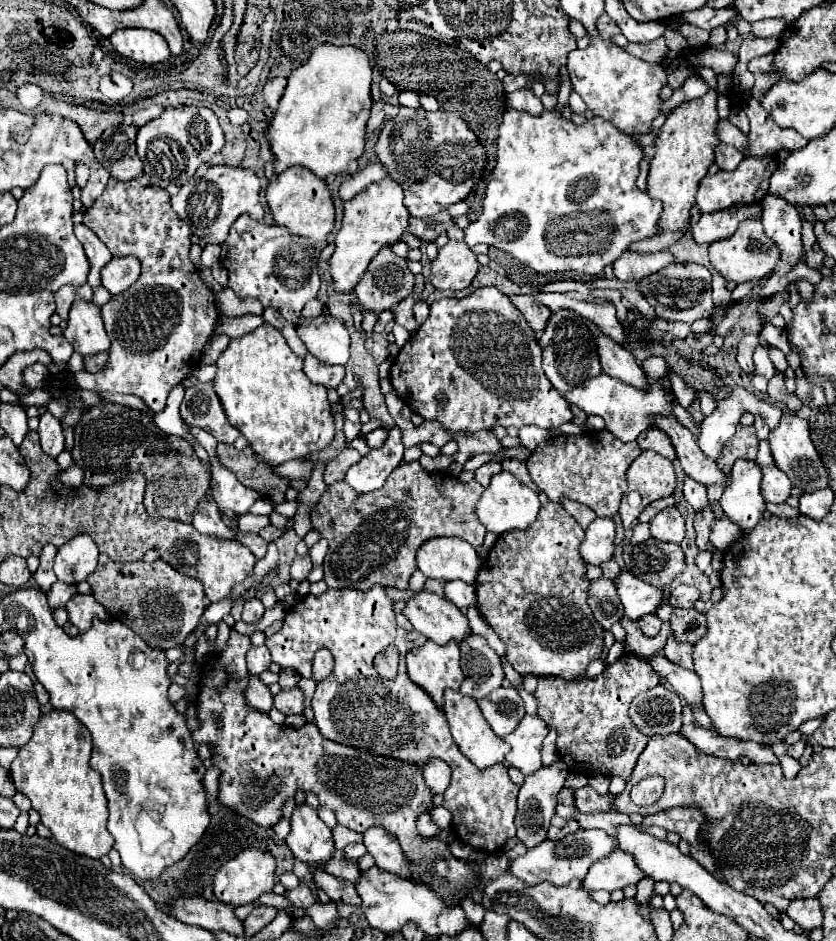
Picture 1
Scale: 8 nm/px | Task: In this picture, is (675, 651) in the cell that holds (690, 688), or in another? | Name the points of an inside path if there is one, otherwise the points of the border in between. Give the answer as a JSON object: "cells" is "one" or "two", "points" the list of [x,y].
{"cells":"two","points":[[664,655],[670,661],[672,661],[672,663],[675,663],[676,665],[683,667],[684,669],[694,670]]}

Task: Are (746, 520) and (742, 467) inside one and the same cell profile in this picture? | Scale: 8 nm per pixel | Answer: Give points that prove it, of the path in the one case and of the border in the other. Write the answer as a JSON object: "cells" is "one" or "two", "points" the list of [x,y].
{"cells":"one","points":[[744,484]]}

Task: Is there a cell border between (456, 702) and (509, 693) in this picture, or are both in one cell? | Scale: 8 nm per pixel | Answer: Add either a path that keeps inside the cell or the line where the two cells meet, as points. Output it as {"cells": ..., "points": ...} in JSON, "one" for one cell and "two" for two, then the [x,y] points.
{"cells":"two","points":[[477,700],[486,721],[494,730],[494,733],[498,737],[504,738]]}

